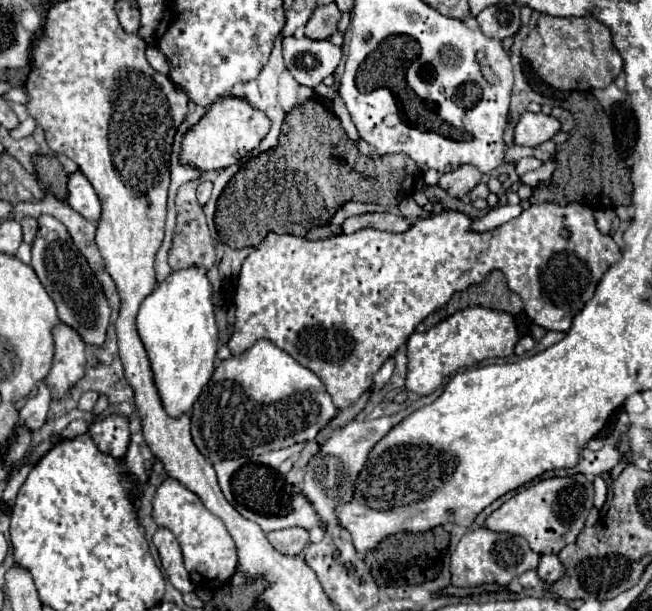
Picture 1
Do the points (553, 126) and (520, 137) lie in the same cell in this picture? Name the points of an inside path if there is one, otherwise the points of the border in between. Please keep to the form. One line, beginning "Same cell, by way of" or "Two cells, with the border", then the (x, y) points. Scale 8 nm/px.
Same cell, by way of (537, 133)

